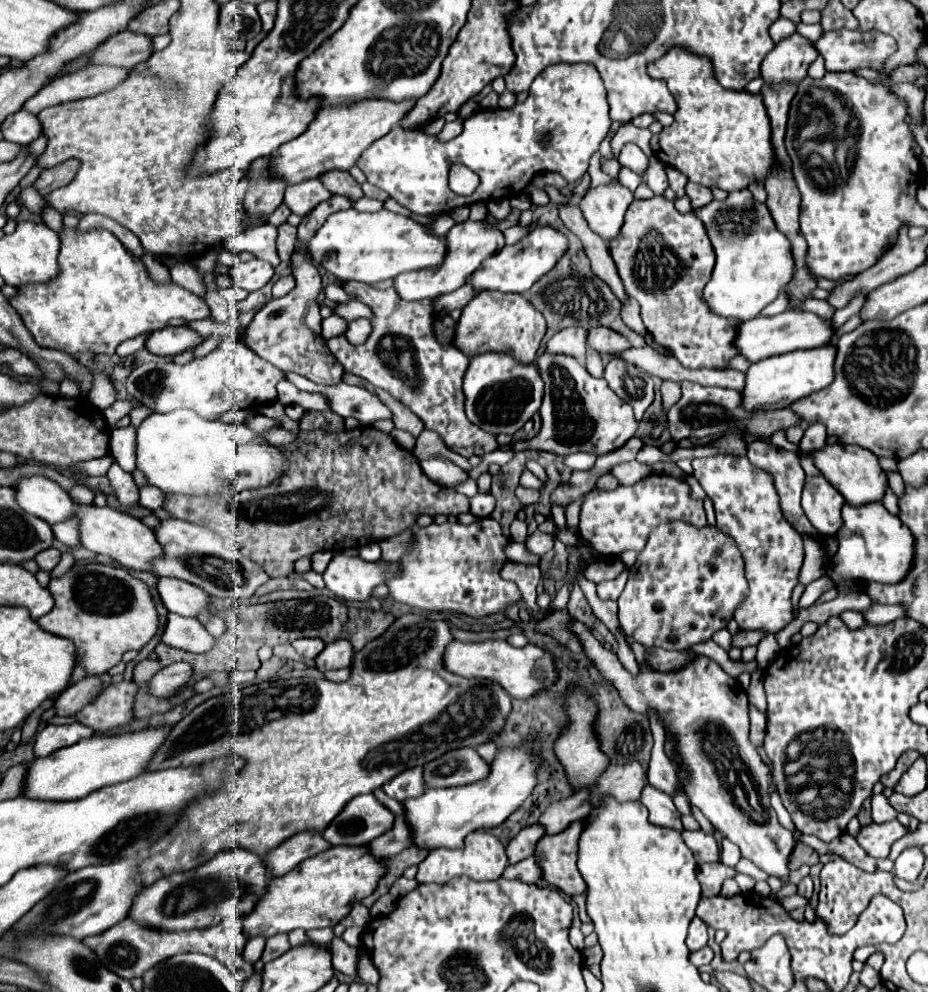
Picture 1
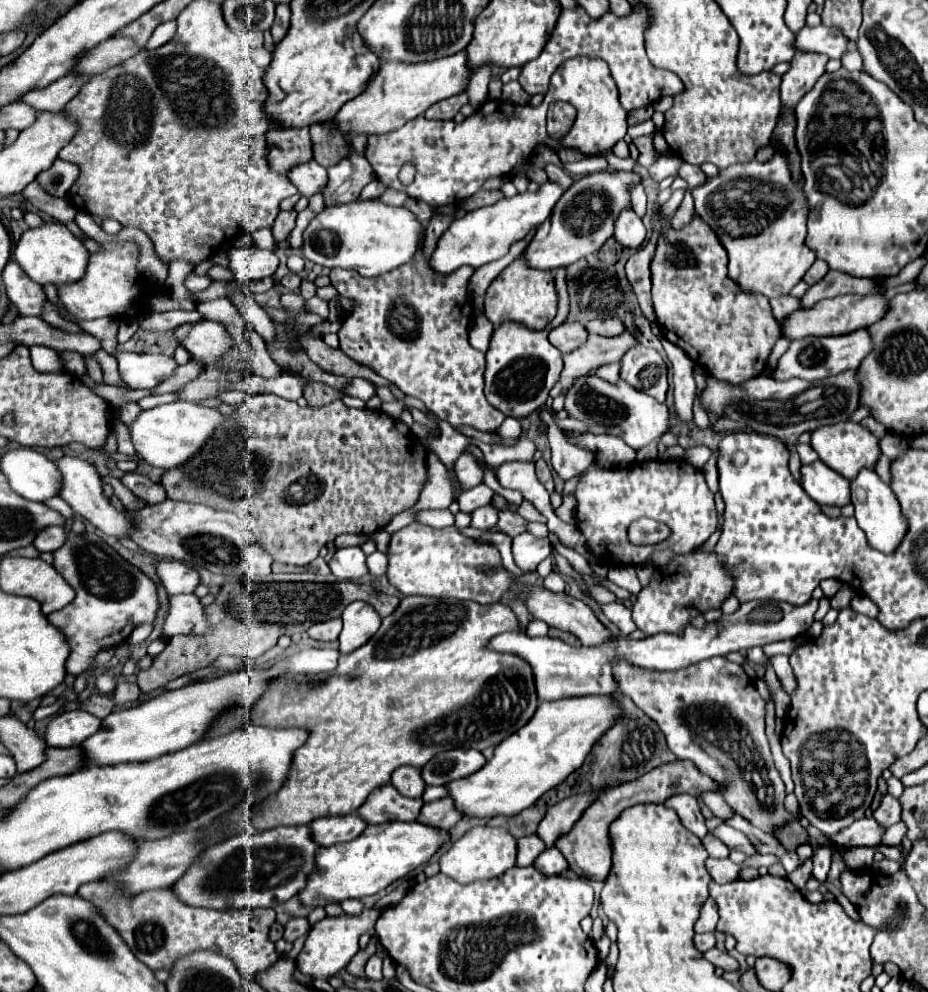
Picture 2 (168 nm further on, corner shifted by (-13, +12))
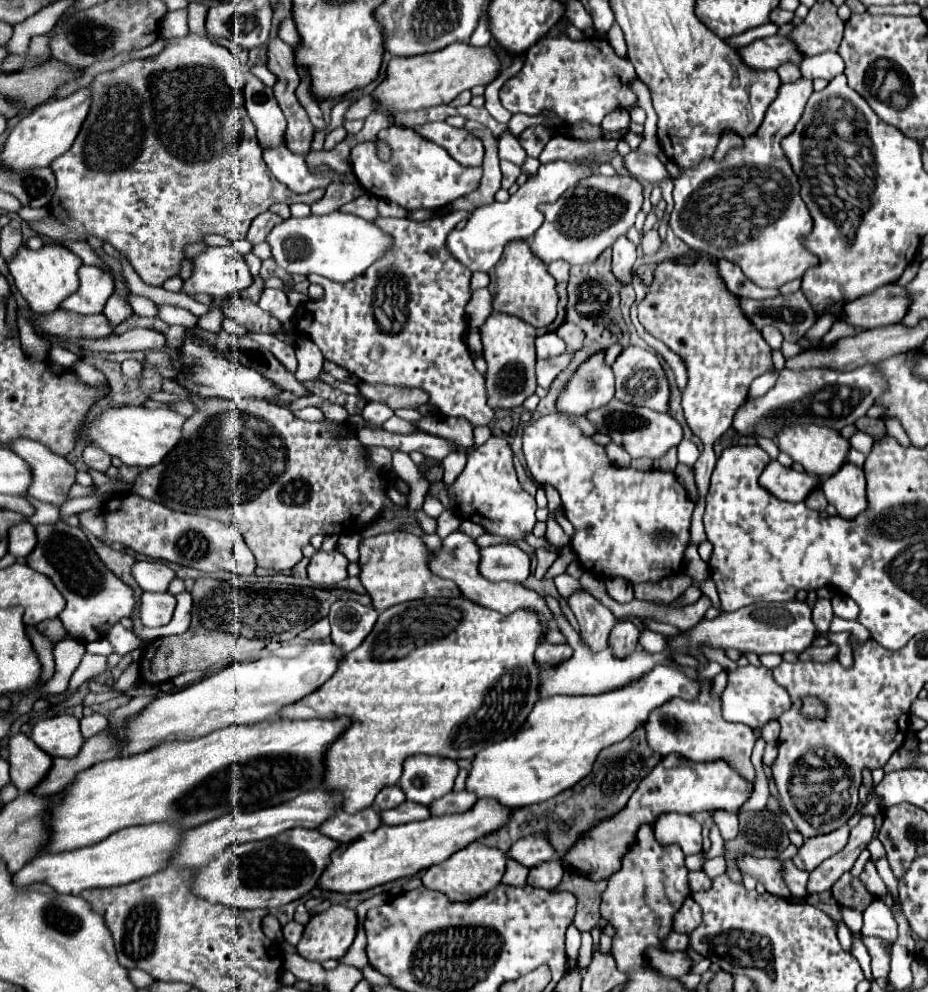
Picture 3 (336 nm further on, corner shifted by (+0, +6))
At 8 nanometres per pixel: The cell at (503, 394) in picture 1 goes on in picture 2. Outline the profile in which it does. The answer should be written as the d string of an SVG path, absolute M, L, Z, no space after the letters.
M502 323L494 329L490 349L486 351L484 371L484 393L492 407L502 411L506 417L524 419L536 409L544 407L550 389L560 379L564 355L548 343L546 331L530 331L516 323Z

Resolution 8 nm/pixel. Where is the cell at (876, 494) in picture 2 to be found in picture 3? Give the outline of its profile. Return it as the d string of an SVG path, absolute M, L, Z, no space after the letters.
M843 463L835 475L825 479L823 493L841 517L857 517L867 507L863 469L853 463Z

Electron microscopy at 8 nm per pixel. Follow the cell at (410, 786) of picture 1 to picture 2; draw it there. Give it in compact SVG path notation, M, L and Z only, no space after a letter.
M398 767L390 781L406 797L422 797L426 783L422 779L422 769L418 767Z

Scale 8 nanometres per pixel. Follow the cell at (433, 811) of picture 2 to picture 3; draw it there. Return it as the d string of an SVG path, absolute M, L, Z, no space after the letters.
M467 789L463 791L451 791L445 797L433 801L431 805L431 815L447 815L447 813L463 813L467 811L473 803L477 801L475 793L469 793Z

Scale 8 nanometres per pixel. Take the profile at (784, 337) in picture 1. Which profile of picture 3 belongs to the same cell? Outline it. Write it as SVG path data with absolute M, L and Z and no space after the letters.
M891 283L861 297L859 301L845 305L845 313L849 313L847 323L865 329L901 323L909 311L909 305L911 297L907 289L897 283Z

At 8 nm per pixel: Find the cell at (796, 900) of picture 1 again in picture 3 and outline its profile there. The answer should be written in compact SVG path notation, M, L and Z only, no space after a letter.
M842 921L837 923L837 936L842 945L843 950L851 953L852 948L852 934L846 924Z

